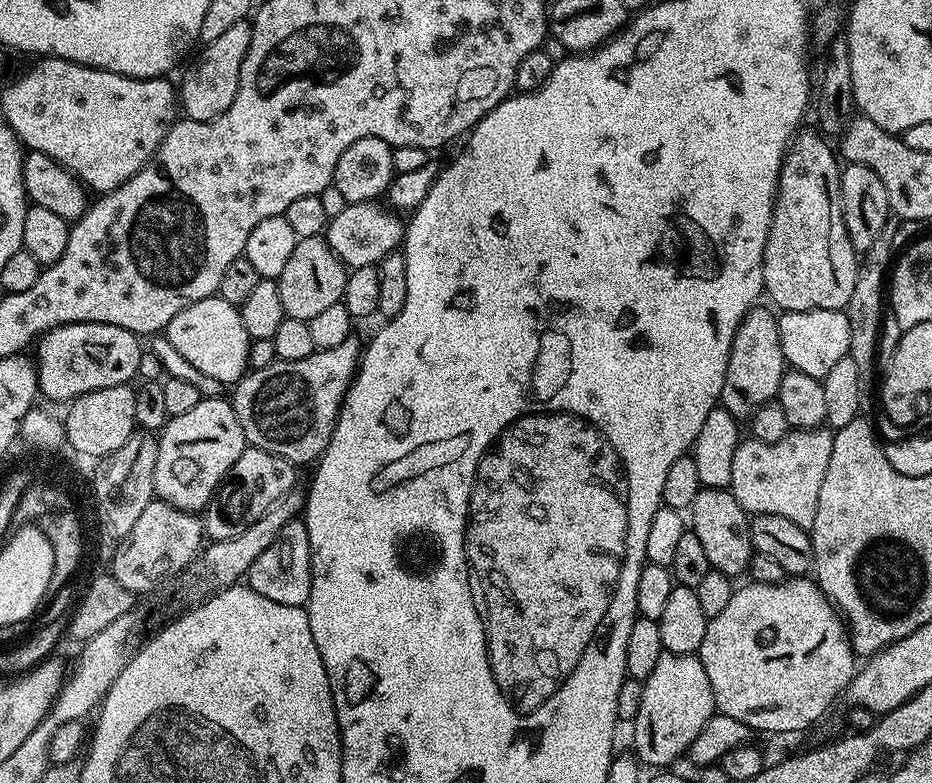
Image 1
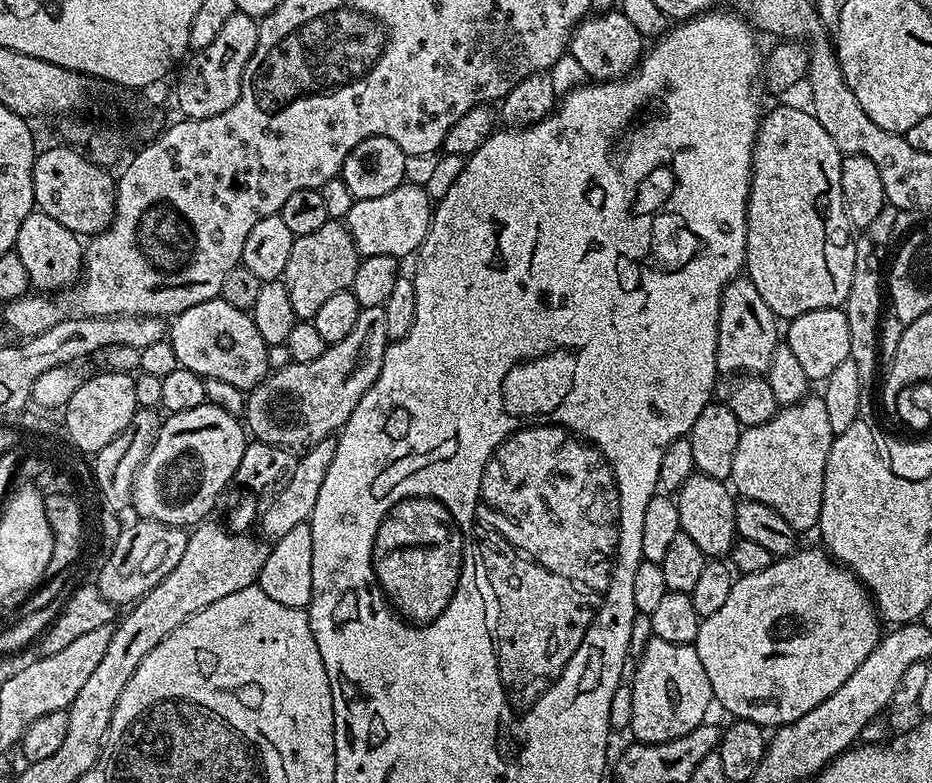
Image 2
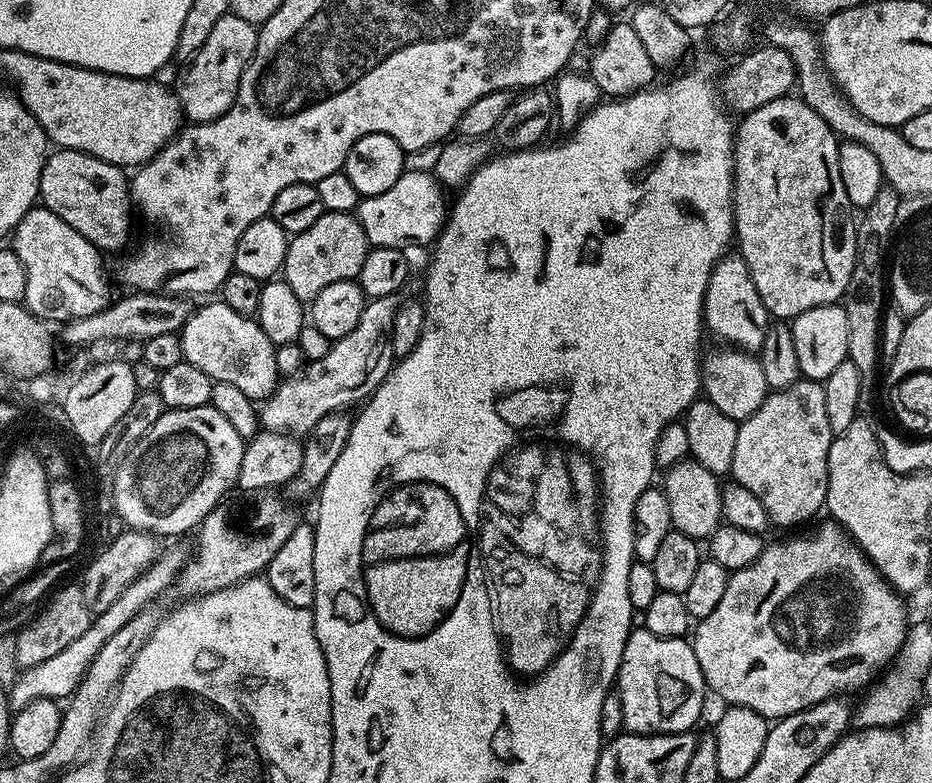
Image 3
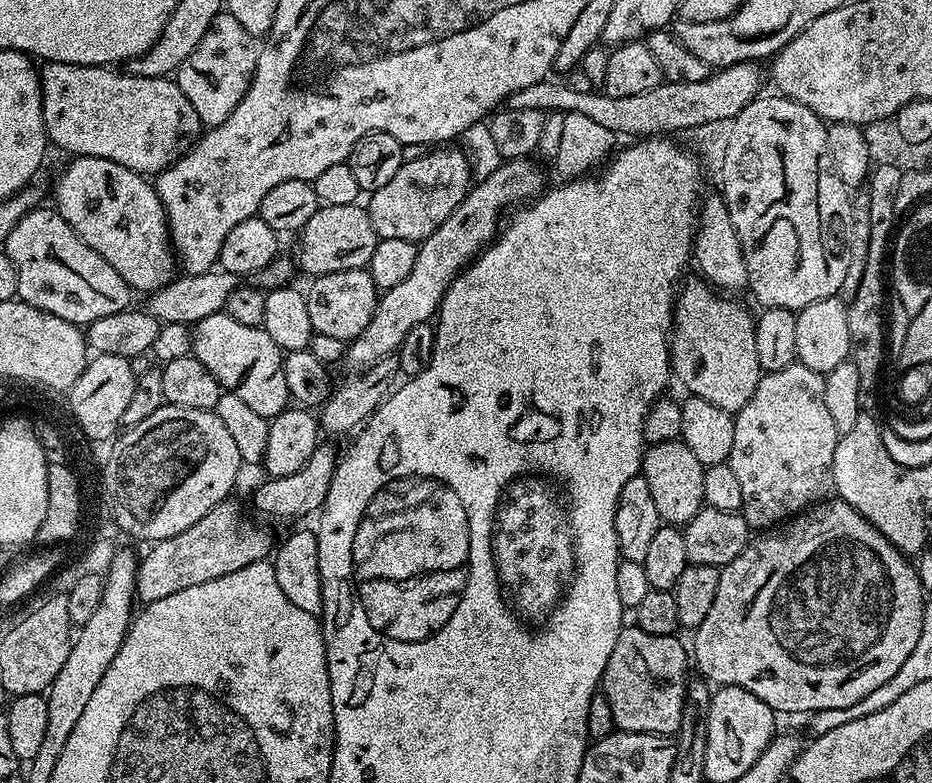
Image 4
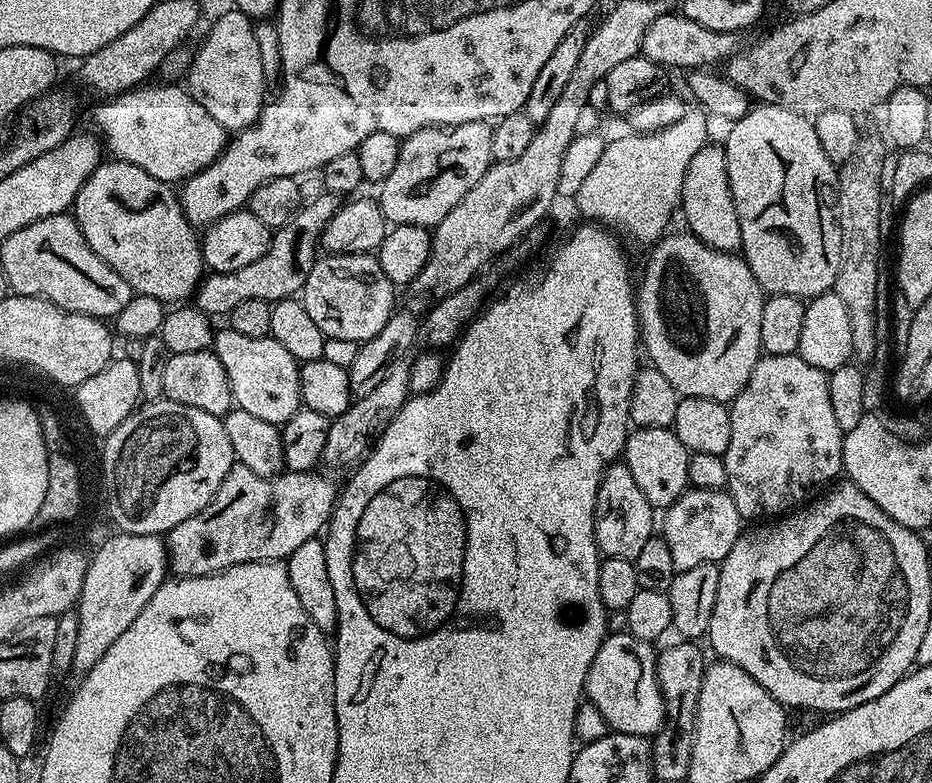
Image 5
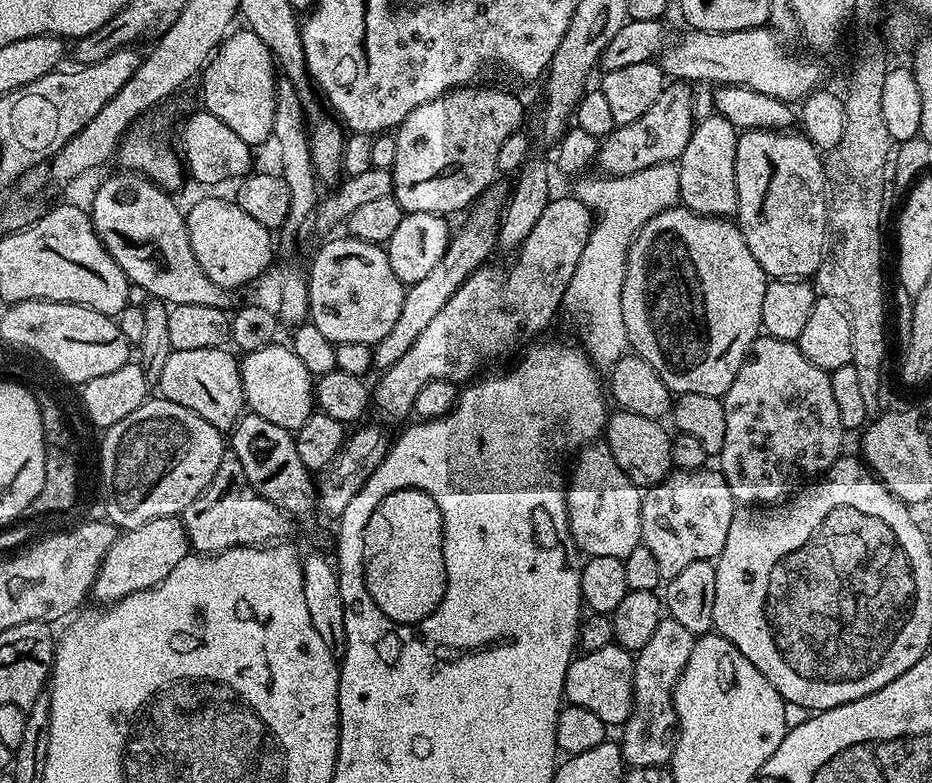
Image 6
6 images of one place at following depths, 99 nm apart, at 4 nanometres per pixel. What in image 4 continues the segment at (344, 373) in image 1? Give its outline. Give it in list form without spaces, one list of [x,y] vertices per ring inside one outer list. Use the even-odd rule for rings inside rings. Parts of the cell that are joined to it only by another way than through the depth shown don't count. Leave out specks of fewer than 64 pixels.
[[[525,158],[501,163],[501,168],[494,169],[481,184],[476,182],[469,187],[468,193],[464,196],[464,201],[453,210],[450,218],[446,218],[446,222],[442,222],[442,226],[438,226],[438,230],[434,230],[434,234],[430,234],[425,240],[419,241],[414,258],[414,270],[410,270],[406,282],[387,289],[379,297],[370,326],[366,326],[366,330],[362,330],[362,334],[358,334],[355,340],[347,345],[346,364],[356,368],[355,370],[374,366],[383,356],[393,355],[399,349],[400,343],[406,338],[406,334],[410,330],[414,330],[414,326],[429,323],[439,313],[442,298],[446,294],[446,290],[452,285],[452,281],[496,239],[501,231],[502,220],[500,224],[500,215],[503,214],[504,208],[510,207],[511,204],[523,205],[545,191],[544,172],[534,161],[535,159]]]

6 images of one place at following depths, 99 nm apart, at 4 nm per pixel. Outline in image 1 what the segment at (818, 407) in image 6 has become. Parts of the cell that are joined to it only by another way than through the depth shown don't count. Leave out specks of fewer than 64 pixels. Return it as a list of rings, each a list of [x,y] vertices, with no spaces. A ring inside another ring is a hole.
[[[821,426],[790,430],[773,444],[741,439],[734,450],[734,467],[730,473],[732,497],[752,516],[779,514],[789,522],[811,530],[814,514],[818,514],[822,478],[826,478],[826,466],[830,466],[830,450],[834,450],[832,438],[833,433]]]

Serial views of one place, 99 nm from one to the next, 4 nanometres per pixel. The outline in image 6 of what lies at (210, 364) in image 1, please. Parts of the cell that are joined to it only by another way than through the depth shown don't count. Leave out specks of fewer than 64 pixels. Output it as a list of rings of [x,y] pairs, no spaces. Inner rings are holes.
[[[277,342],[266,346],[262,350],[243,353],[240,360],[240,377],[242,378],[242,390],[244,391],[244,403],[247,411],[254,415],[260,415],[275,425],[284,427],[286,431],[295,433],[301,428],[314,411],[314,378],[302,366],[302,361],[298,359],[298,354],[292,352],[287,343]]]

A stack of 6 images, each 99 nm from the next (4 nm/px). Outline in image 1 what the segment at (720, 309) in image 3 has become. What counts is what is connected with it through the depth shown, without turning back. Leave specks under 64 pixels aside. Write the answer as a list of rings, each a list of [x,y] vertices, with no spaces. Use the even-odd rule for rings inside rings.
[[[763,306],[751,308],[744,315],[730,346],[730,362],[726,366],[726,382],[722,386],[720,404],[738,422],[751,421],[752,415],[763,404],[776,400],[778,386],[786,371],[780,322],[777,313],[772,312],[767,312]]]

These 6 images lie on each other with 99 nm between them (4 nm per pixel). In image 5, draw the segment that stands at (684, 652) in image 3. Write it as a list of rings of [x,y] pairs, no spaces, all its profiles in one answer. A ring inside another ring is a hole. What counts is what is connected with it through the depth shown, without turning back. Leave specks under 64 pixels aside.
[[[626,630],[613,631],[600,643],[594,662],[586,674],[584,696],[587,703],[598,706],[609,729],[645,738],[655,737],[664,725],[664,699],[656,673],[657,649],[647,640],[639,640]]]

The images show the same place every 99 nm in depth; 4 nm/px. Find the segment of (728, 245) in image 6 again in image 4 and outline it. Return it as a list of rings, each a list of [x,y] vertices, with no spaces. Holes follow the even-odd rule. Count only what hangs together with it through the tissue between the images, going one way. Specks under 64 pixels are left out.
[[[703,279],[686,284],[677,291],[672,310],[672,376],[684,383],[685,393],[706,398],[706,402],[735,414],[750,402],[762,375],[754,312],[731,295],[718,294]]]

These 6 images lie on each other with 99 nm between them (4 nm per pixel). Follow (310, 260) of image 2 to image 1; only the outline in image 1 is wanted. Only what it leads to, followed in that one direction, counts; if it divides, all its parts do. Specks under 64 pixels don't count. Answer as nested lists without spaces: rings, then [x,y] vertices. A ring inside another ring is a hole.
[[[323,235],[299,237],[286,261],[286,267],[276,280],[278,298],[282,298],[282,310],[290,320],[309,320],[315,318],[321,310],[341,303],[344,299],[344,287],[348,281],[349,269],[345,268],[330,250],[327,239]]]

